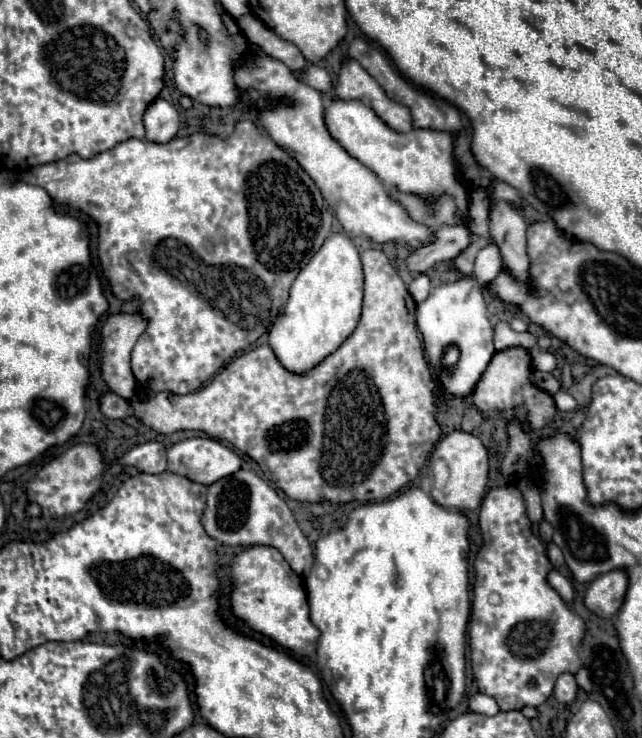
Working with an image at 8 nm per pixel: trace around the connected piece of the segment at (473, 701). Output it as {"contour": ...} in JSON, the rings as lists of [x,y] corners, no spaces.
{"contour":[[[475,694],[469,698],[469,708],[473,712],[479,712],[479,714],[485,714],[485,716],[495,716],[499,712],[499,706],[497,702],[491,698],[491,696],[485,696],[485,694]]]}

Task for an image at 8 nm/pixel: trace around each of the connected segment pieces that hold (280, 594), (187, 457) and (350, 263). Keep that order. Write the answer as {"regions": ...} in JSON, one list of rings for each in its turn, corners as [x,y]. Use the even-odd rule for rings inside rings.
{"regions":[[[[253,546],[237,554],[231,566],[233,594],[231,604],[237,618],[245,620],[255,632],[273,638],[279,646],[293,650],[299,656],[315,652],[319,638],[317,628],[309,620],[309,604],[303,578],[297,576],[287,560],[271,546]]],[[[187,438],[167,448],[167,470],[199,484],[213,484],[241,468],[241,458],[213,438]]],[[[331,234],[309,264],[299,272],[281,314],[269,330],[269,346],[289,372],[309,372],[333,354],[357,328],[363,300],[359,252],[345,234]]]]}

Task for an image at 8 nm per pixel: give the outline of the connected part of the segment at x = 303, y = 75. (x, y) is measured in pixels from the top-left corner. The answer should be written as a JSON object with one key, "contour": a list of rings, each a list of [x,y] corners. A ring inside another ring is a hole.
{"contour":[[[305,68],[303,72],[299,72],[299,80],[321,92],[327,92],[331,88],[331,76],[323,68]]]}

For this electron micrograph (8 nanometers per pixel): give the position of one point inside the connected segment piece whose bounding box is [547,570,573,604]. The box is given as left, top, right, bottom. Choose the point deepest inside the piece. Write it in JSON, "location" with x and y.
{"location":[562,586]}

